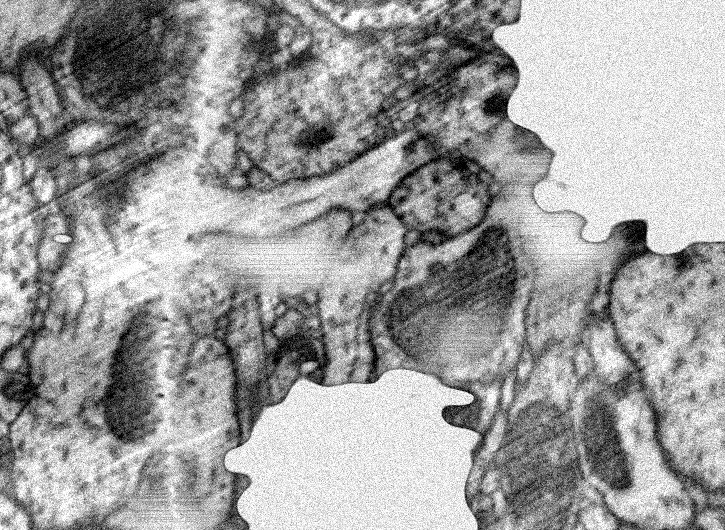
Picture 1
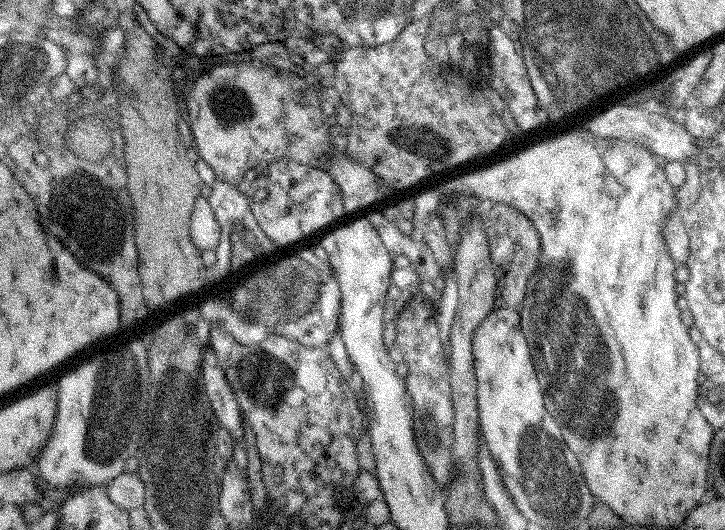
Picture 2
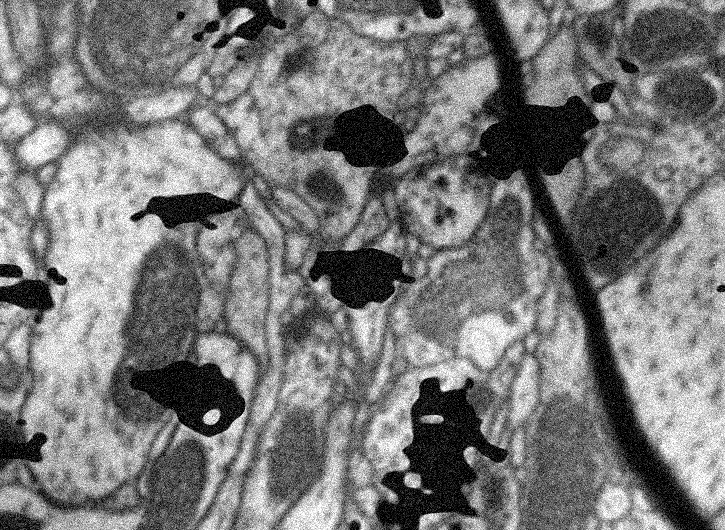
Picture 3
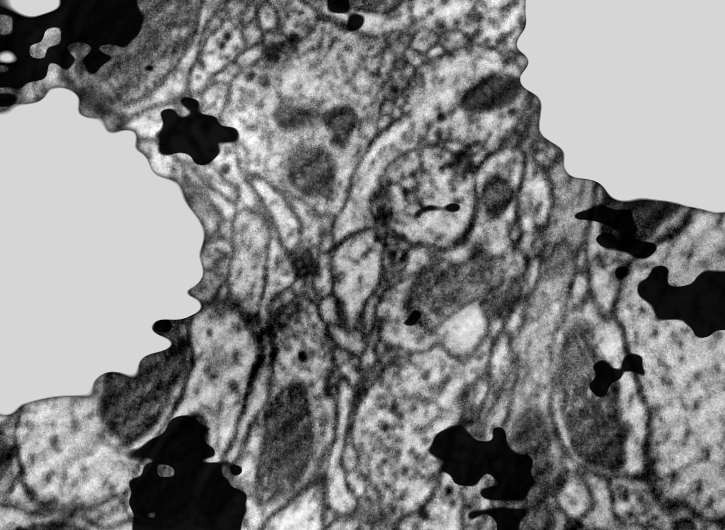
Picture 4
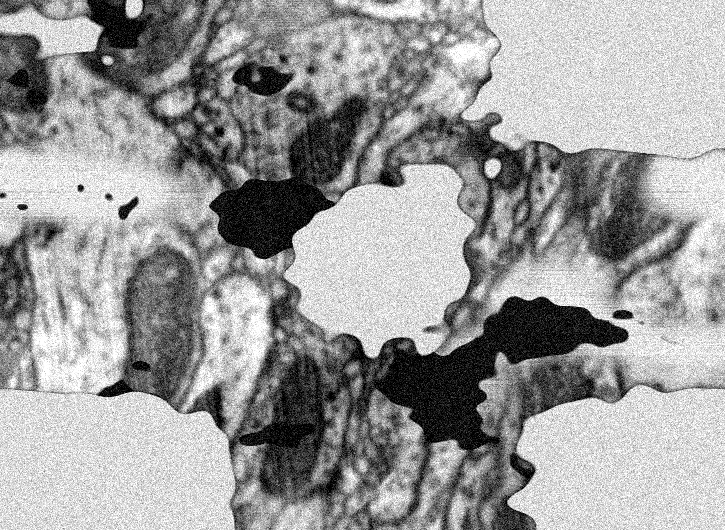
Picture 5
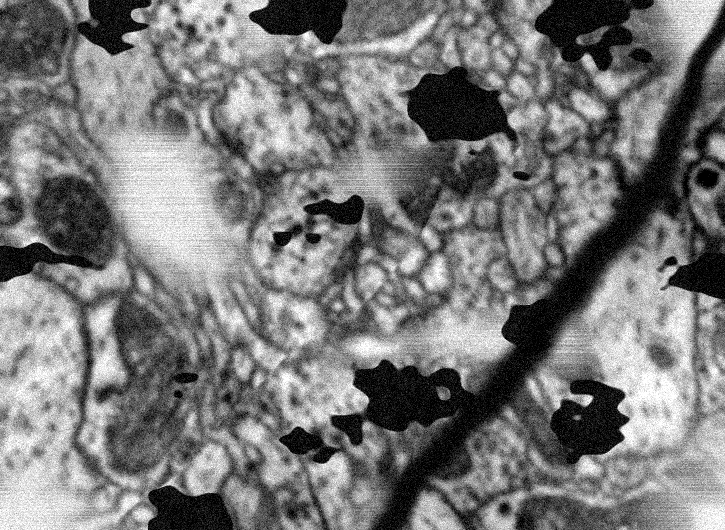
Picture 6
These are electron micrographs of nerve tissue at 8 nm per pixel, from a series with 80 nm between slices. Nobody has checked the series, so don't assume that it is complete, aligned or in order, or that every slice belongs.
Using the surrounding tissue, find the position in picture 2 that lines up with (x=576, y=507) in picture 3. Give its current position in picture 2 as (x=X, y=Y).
(x=168, y=491)

